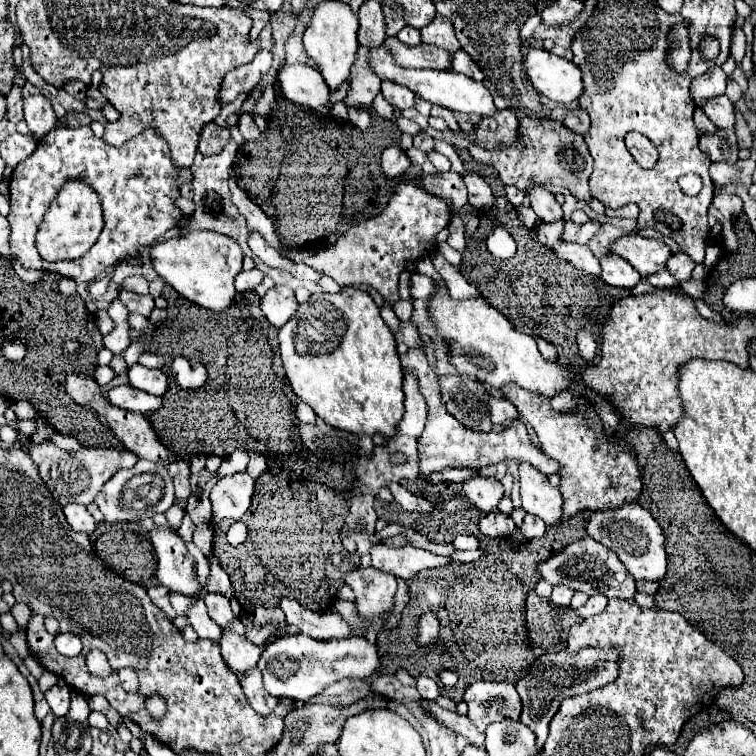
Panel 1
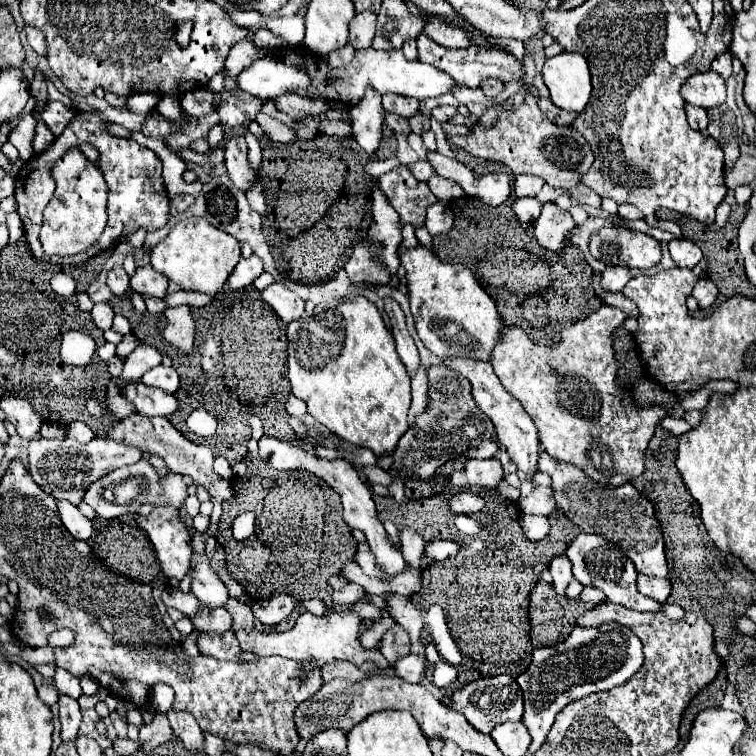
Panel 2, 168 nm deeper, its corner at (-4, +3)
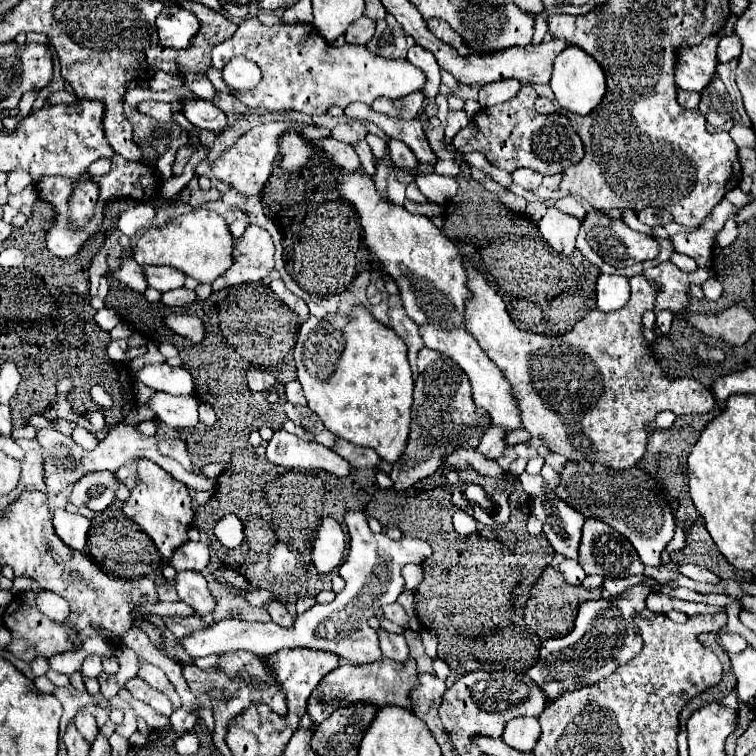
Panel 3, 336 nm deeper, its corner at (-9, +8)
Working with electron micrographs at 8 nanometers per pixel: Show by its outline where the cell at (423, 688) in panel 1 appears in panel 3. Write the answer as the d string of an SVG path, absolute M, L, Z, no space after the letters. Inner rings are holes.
M380 628L378 636L380 636L380 648L384 658L396 660L396 662L406 662L410 658L410 648L402 634L388 634Z

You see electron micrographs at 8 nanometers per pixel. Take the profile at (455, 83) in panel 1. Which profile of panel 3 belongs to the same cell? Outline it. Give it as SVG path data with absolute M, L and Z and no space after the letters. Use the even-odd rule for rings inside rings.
M246 18L236 34L212 50L212 66L222 70L234 58L244 56L262 68L262 82L248 92L236 92L234 98L242 104L256 108L284 110L292 108L308 116L324 114L330 106L346 108L350 102L372 104L376 98L402 98L426 84L426 74L404 58L382 58L372 54L366 46L344 44L342 48L330 46L310 24L284 24L264 26L258 18Z

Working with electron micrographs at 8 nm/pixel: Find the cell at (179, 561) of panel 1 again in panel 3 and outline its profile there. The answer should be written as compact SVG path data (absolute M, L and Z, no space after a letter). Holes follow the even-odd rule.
M152 460L138 462L138 478L140 478L140 484L132 490L132 496L128 502L124 502L122 510L130 520L142 526L142 530L154 540L158 552L164 558L172 558L174 550L178 550L182 544L188 542L188 530L194 520L192 498L188 494L188 488L186 484L174 480Z

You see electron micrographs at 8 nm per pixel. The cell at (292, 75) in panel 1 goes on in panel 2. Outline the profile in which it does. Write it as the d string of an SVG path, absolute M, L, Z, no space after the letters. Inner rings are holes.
M261 57L237 75L237 85L249 95L271 99L287 93L291 87L309 87L309 75L291 65L277 63L273 57Z

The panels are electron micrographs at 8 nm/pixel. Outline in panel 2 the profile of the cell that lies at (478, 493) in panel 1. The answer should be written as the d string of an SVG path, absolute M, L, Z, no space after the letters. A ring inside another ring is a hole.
M469 459L465 471L455 471L449 477L450 484L455 488L465 488L467 485L481 485L489 489L497 489L497 483L503 479L499 459Z

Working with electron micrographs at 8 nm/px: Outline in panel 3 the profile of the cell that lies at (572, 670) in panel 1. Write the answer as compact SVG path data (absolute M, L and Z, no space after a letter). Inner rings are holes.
M632 586L626 588L616 600L584 602L570 634L542 642L538 662L526 674L544 692L548 702L554 702L564 692L572 692L608 678L616 668L628 664L634 656L638 656L638 652L642 652L644 642L634 620L644 610L646 594L652 590L654 588L648 586Z

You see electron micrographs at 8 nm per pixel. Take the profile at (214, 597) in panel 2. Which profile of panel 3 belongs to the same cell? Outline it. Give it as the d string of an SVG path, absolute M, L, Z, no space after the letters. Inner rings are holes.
M188 542L186 546L182 546L182 550L174 552L174 558L170 560L170 564L178 570L192 570L202 574L206 570L206 566L210 564L210 548L208 544L200 544L200 542Z

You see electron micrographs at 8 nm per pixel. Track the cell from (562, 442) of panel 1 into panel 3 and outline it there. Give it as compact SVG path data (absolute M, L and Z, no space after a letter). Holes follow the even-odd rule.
M468 260L466 270L470 274L472 288L472 300L466 304L466 330L478 340L482 350L490 356L490 360L502 370L502 374L512 384L522 408L524 430L530 432L532 438L540 438L544 446L552 452L558 452L568 460L586 460L600 462L604 466L614 466L614 470L632 468L646 452L650 422L654 422L658 412L676 410L676 416L706 414L716 406L716 402L712 402L714 396L706 386L690 378L670 380L662 374L662 368L654 360L650 346L642 338L640 322L642 314L654 308L656 290L652 282L642 278L642 274L630 278L630 300L622 310L592 310L590 314L580 318L570 332L542 336L526 332L512 322L502 296L494 288L490 288L486 278L480 272L476 272Z

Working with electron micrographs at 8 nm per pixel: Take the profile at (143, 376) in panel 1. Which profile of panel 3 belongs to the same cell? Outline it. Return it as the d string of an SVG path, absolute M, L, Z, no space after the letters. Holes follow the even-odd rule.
M168 364L144 366L138 372L138 380L150 386L152 390L162 390L168 394L192 394L194 382L188 370L172 368Z

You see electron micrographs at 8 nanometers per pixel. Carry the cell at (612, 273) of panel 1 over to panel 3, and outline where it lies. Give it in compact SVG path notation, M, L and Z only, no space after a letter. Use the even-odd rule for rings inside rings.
M600 274L596 282L596 300L598 310L614 312L628 302L630 286L628 278L620 274Z

